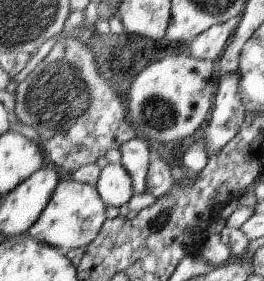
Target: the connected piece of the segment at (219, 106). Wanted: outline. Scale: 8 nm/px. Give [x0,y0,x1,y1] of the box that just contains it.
[204,73,246,154]

